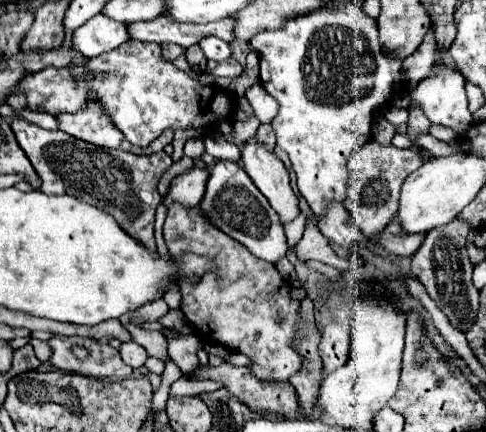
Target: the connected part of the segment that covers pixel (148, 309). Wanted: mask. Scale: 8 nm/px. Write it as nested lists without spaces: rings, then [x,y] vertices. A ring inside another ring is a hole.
[[[160,298],[160,300],[156,300],[156,302],[146,304],[146,306],[142,306],[140,310],[136,310],[136,312],[130,316],[130,320],[134,320],[134,322],[158,322],[166,312],[168,312],[168,306],[166,306],[166,302]]]

